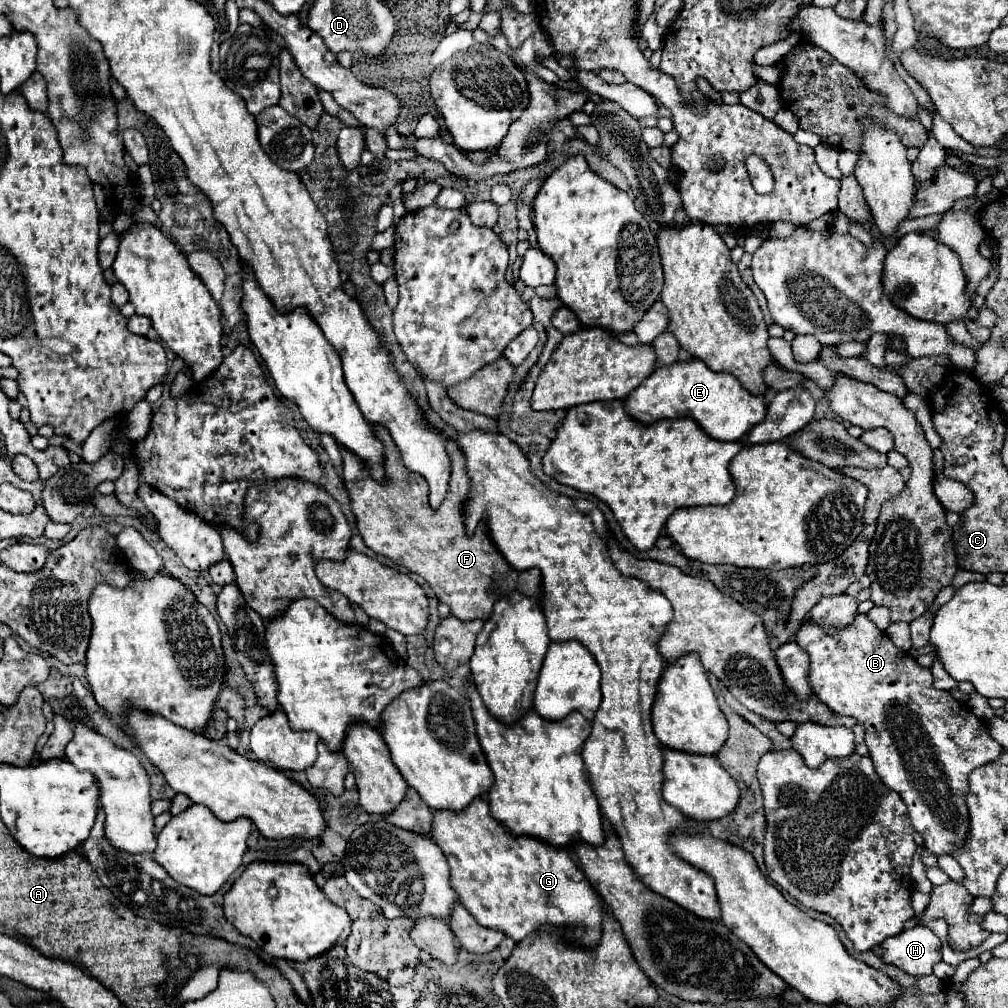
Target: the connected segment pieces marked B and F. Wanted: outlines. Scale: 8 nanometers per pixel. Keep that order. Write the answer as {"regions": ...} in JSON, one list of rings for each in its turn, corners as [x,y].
{"regions":[[[[858,614],[850,626],[822,626],[804,620],[796,630],[796,642],[810,656],[808,682],[812,694],[832,712],[856,718],[866,728],[864,744],[882,782],[900,794],[908,806],[912,826],[924,836],[924,844],[932,854],[952,854],[952,844],[964,842],[968,826],[966,790],[968,776],[974,768],[996,760],[1002,746],[992,738],[986,722],[976,718],[950,692],[936,690],[930,668],[924,668],[908,652],[900,652],[886,632],[882,632],[866,614]]],[[[370,424],[376,438],[384,446],[384,468],[386,478],[374,480],[370,476],[368,464],[338,444],[342,454],[342,476],[344,488],[350,496],[350,506],[356,516],[356,528],[364,540],[364,544],[390,558],[396,564],[406,566],[408,570],[422,576],[430,588],[434,590],[436,598],[450,606],[452,616],[460,620],[474,620],[474,618],[490,618],[492,606],[500,594],[510,594],[514,590],[536,598],[540,594],[540,570],[534,572],[520,572],[514,570],[500,550],[494,546],[486,522],[480,522],[476,532],[470,536],[466,532],[466,502],[470,494],[470,478],[466,472],[466,458],[458,444],[446,438],[446,450],[452,462],[450,474],[450,488],[440,504],[440,508],[432,508],[428,504],[428,486],[422,476],[410,472],[400,462],[400,452],[392,442],[388,430],[378,424]]]]}

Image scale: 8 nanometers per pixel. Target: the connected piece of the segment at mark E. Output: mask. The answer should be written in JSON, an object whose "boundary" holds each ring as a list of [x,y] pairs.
{"boundary":[[[692,358],[692,360],[678,360],[670,366],[658,366],[624,402],[624,406],[628,408],[628,414],[636,414],[638,422],[644,424],[652,424],[654,420],[662,420],[662,418],[680,418],[680,416],[690,416],[694,418],[702,430],[706,434],[710,434],[716,440],[742,440],[742,436],[746,436],[756,424],[764,422],[766,412],[768,412],[768,404],[764,400],[762,394],[750,394],[732,374],[726,372],[714,372],[710,370],[702,360]]]}

